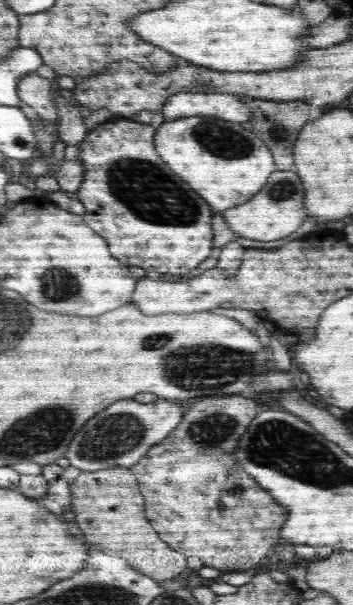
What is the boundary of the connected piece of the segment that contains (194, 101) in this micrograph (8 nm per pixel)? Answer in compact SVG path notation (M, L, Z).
M181 92L171 96L160 111L164 118L171 121L183 117L213 115L246 125L251 118L249 107L241 104L235 95L225 92Z

